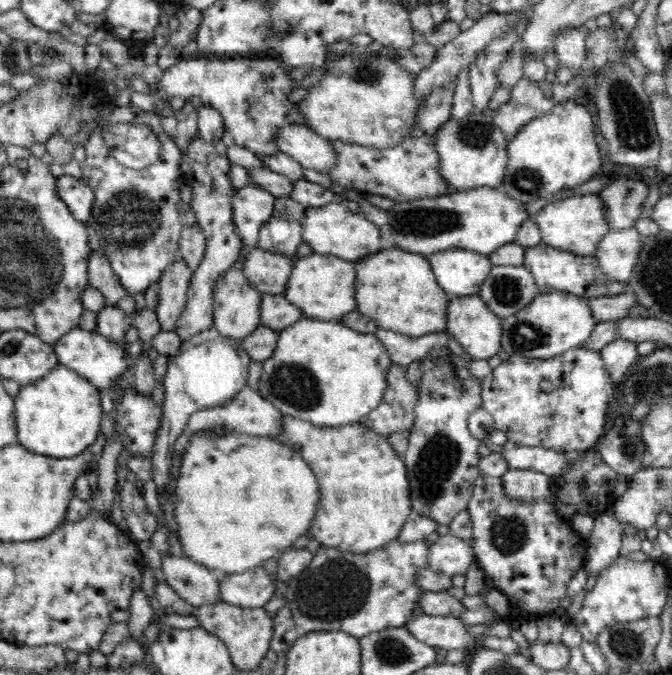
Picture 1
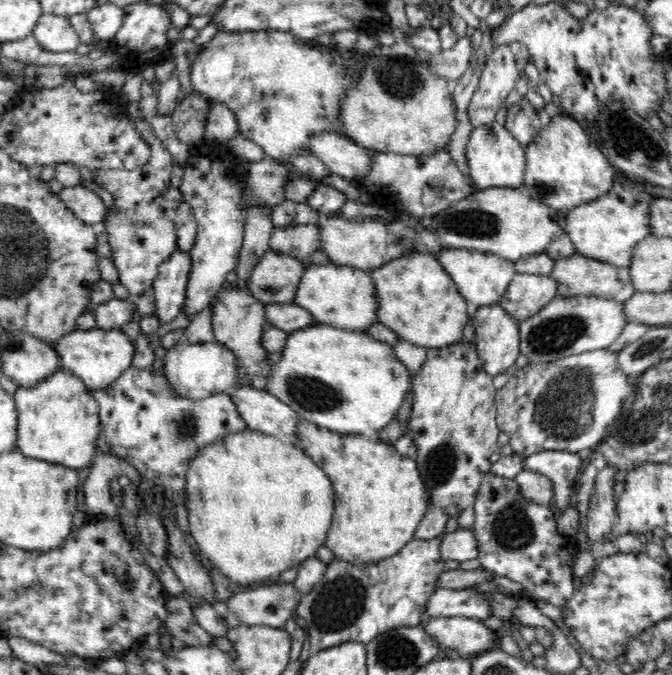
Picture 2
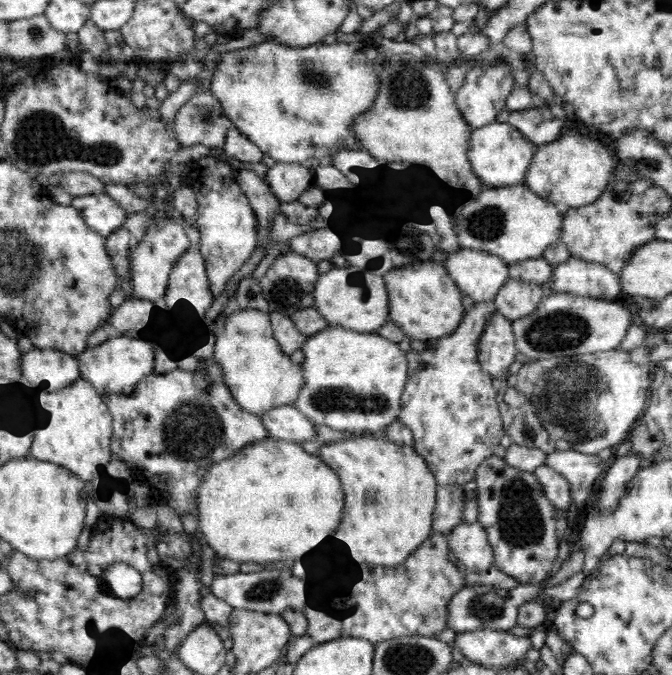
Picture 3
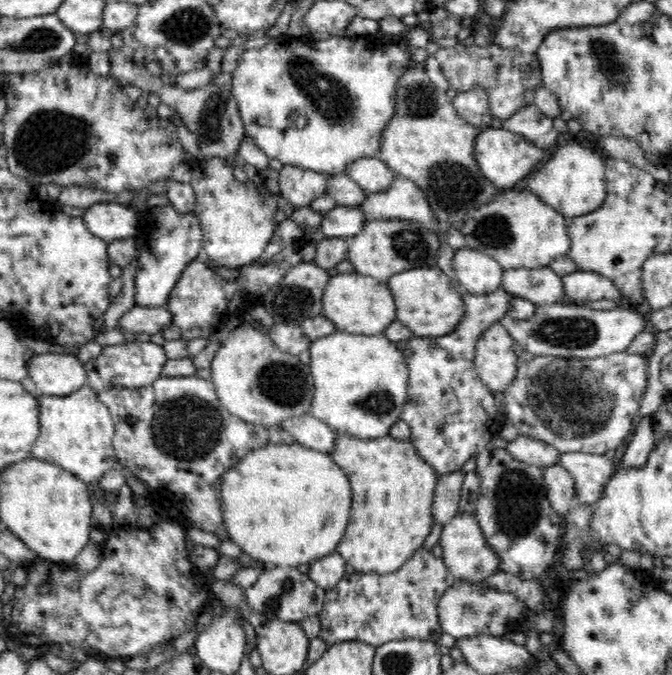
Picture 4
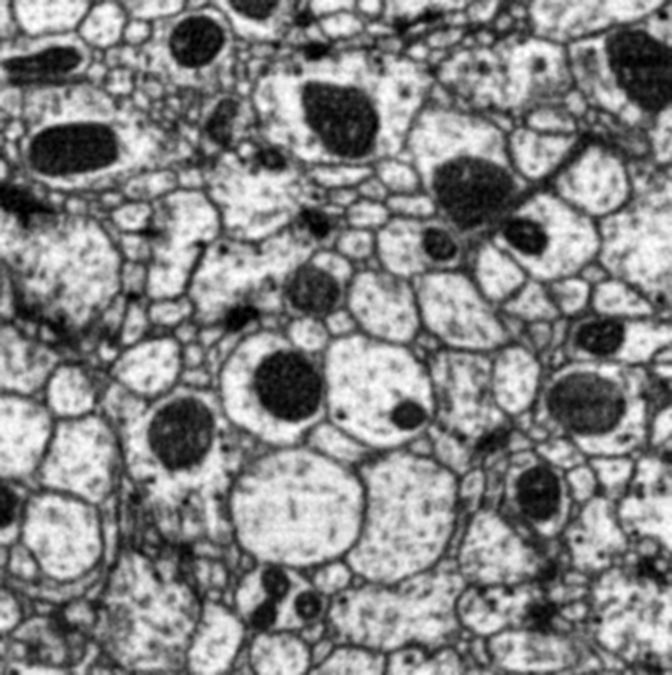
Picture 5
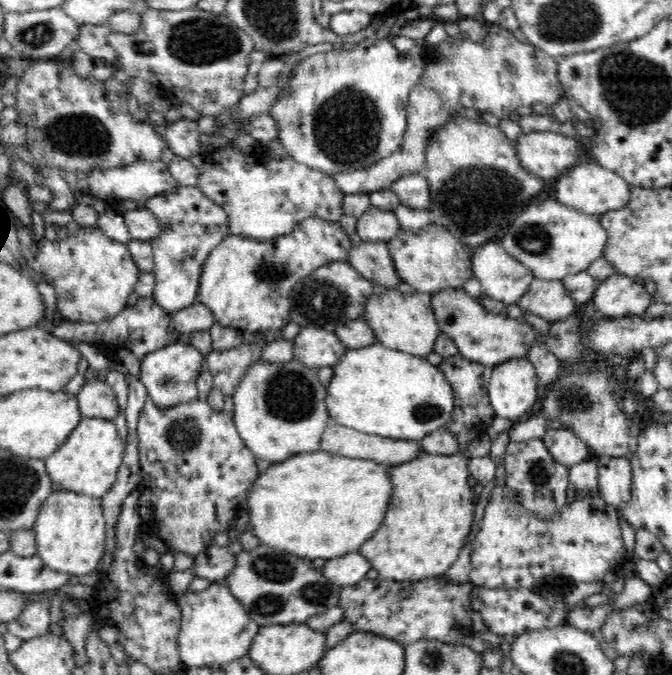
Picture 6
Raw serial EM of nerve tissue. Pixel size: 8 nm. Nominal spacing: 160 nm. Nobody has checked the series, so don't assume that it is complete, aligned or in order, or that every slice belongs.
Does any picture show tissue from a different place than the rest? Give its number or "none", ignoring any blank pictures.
none

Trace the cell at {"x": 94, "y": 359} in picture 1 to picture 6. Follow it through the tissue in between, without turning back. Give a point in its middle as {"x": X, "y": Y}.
{"x": 171, "y": 376}

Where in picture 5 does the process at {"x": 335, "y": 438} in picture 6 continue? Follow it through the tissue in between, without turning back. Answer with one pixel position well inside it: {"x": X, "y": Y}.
{"x": 326, "y": 438}

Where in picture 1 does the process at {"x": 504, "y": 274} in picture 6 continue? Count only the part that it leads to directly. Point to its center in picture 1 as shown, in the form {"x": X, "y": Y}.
{"x": 459, "y": 273}

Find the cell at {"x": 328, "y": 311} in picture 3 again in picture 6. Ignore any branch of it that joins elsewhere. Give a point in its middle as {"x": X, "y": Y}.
{"x": 406, "y": 323}

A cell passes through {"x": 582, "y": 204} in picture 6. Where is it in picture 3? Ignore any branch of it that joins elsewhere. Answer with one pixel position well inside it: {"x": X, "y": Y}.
{"x": 574, "y": 171}

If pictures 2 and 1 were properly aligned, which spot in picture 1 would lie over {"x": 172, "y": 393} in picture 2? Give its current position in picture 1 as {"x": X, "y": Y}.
{"x": 181, "y": 400}

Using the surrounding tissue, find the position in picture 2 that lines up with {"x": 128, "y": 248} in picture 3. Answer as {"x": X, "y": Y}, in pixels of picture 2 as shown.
{"x": 122, "y": 243}

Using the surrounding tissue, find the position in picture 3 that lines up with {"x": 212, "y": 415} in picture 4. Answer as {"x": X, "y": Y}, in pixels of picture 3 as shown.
{"x": 217, "y": 417}

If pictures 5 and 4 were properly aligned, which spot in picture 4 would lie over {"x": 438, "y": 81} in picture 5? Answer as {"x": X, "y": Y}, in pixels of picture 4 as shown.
{"x": 428, "y": 83}

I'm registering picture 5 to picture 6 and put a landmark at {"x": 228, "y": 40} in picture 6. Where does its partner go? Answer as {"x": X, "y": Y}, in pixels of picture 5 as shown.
{"x": 228, "y": 37}

